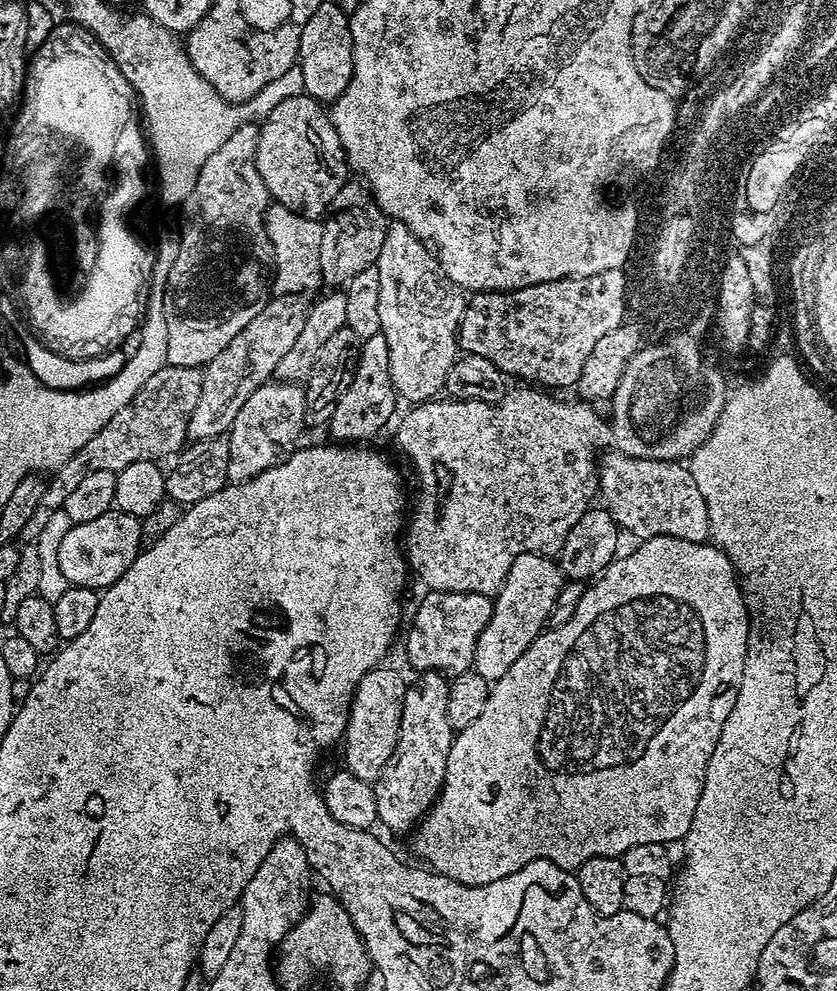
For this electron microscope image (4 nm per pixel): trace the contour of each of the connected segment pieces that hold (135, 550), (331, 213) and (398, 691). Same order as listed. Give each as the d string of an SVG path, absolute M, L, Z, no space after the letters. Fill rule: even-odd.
M119 510L101 514L90 522L73 524L66 530L62 544L58 547L58 566L69 585L78 588L109 588L136 560L142 551L140 534L141 517L131 516Z
M355 183L343 184L322 217L320 279L325 285L332 284L328 286L343 286L350 278L354 278L354 274L373 267L382 250L386 231L382 213L367 187L363 183Z
M384 667L371 668L362 678L362 682L358 682L348 711L348 725L344 728L342 737L343 767L350 774L354 774L354 778L362 778L362 782L367 784L376 781L382 774L386 762L390 762L394 746L398 742L398 730L402 718L406 680L403 680L394 669Z

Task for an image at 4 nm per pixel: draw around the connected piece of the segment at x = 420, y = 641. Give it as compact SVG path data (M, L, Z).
M431 590L423 594L408 632L409 662L420 672L438 672L445 678L469 671L480 632L486 630L486 622L490 622L493 597L473 592Z

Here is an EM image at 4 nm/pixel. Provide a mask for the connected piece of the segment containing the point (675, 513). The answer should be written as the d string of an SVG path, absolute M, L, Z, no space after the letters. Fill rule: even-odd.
M611 450L599 457L596 475L596 488L602 496L602 506L610 514L617 527L639 541L646 541L650 537L676 537L692 543L705 543L709 530L708 511L705 500L698 491L691 471L679 461L675 460L639 460L633 456L626 456L619 450Z

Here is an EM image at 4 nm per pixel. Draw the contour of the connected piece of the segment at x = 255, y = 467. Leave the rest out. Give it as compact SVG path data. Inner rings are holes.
M269 382L254 390L250 398L238 410L238 418L234 418L232 427L227 433L230 446L230 462L228 463L228 479L232 482L253 480L258 474L284 463L301 443L300 431L305 431L304 422L304 390L296 382Z

